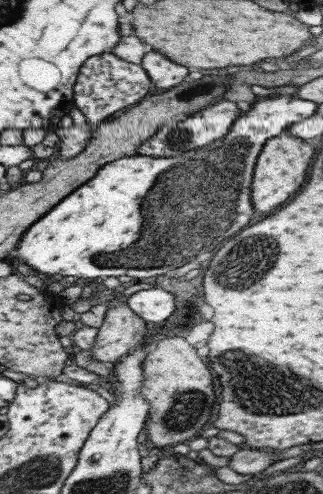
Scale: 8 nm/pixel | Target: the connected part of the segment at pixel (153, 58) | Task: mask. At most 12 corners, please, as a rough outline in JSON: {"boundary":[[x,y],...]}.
{"boundary":[[153,53],[140,66],[156,89],[175,87],[185,67]]}

